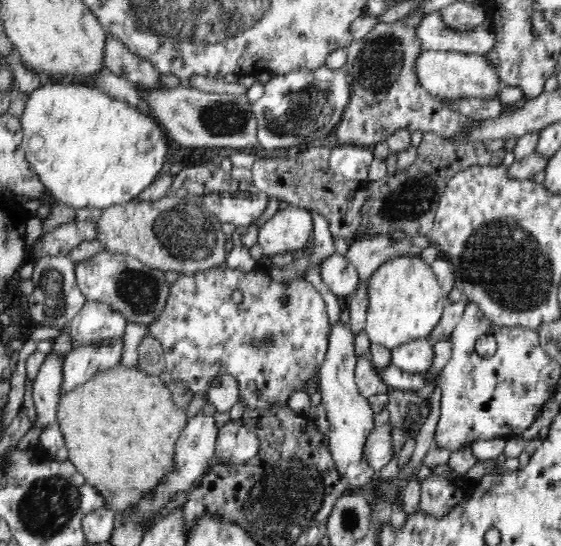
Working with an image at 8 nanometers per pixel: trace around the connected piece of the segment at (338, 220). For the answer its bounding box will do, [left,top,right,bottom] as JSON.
[251,144,371,241]

